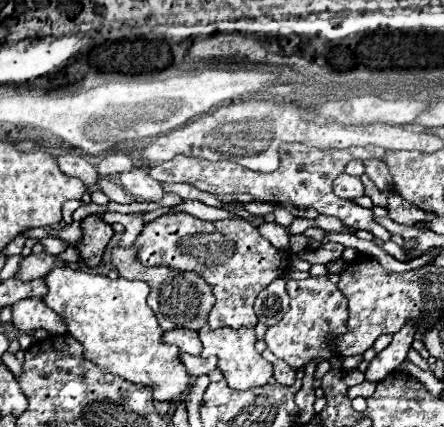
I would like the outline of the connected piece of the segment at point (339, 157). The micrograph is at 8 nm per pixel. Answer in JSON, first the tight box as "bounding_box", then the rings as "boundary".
{"bounding_box":[150,143,390,241],"boundary":[[[282,143],[280,145],[280,169],[270,175],[254,173],[242,165],[236,165],[234,161],[208,161],[208,159],[192,159],[186,155],[176,155],[170,161],[164,161],[150,169],[150,175],[164,183],[180,183],[186,181],[200,191],[208,191],[214,195],[242,195],[248,193],[254,197],[254,201],[266,201],[266,203],[292,203],[298,209],[316,209],[322,215],[334,215],[342,219],[352,229],[366,229],[372,231],[374,237],[388,241],[390,233],[376,223],[372,209],[360,207],[354,201],[340,199],[332,193],[332,181],[344,171],[346,163],[352,159],[372,159],[380,157],[384,159],[386,149],[382,147],[348,147],[348,149],[336,149],[336,151],[324,151],[318,147],[304,147],[302,143]]]}

